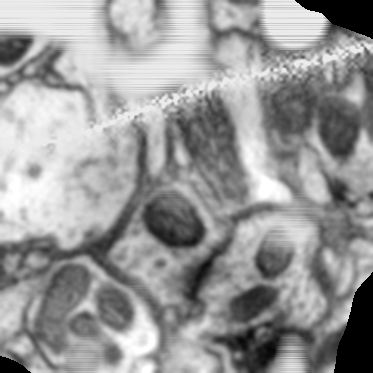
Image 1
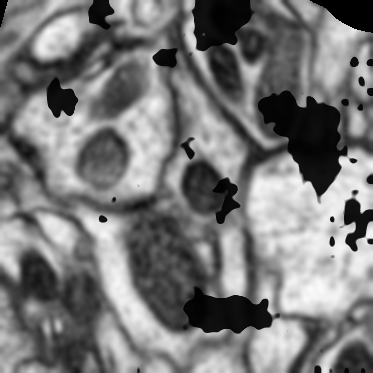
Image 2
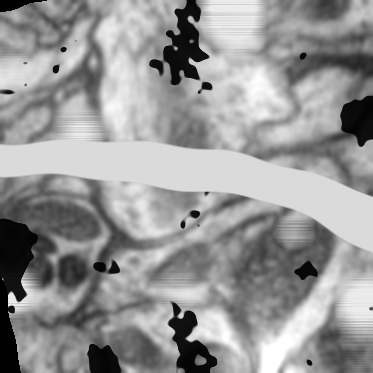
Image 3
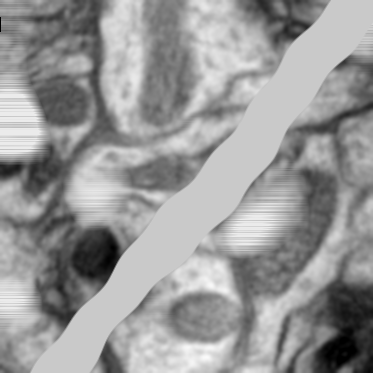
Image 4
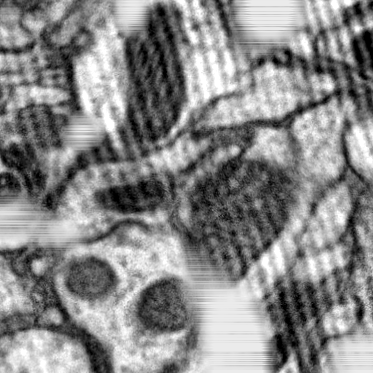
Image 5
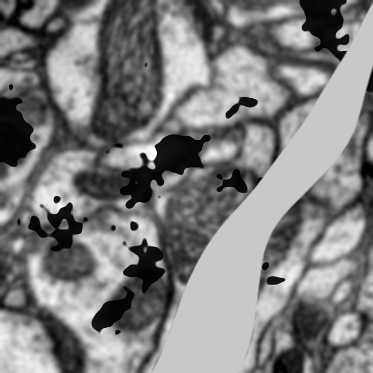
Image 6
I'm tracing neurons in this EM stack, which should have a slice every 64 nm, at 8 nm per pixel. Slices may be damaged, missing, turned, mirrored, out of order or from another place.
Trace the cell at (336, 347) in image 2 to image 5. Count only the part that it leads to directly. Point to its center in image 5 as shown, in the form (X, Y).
(324, 4)

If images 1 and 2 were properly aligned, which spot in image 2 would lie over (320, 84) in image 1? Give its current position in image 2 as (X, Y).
(64, 319)

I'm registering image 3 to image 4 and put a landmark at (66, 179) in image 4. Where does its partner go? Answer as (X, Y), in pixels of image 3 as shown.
(92, 282)

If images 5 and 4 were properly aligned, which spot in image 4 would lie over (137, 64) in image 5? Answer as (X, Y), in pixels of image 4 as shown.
(151, 29)

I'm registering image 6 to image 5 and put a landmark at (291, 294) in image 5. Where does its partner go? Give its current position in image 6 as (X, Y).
(307, 303)

